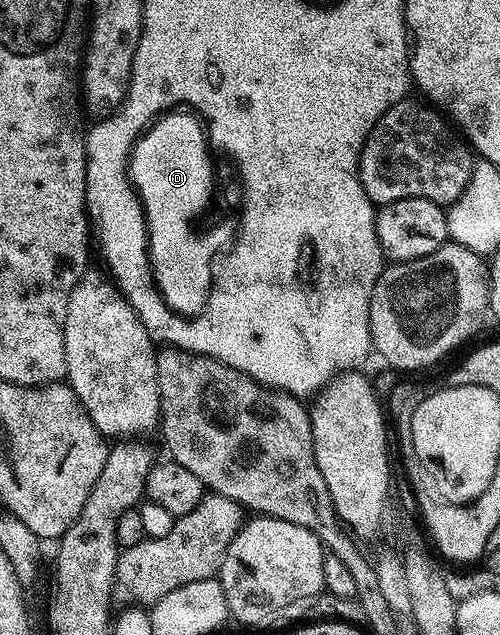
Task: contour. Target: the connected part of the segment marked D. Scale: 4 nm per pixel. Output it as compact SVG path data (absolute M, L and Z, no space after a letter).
M172 109L161 114L136 140L132 158L128 160L132 185L136 188L136 196L144 207L144 220L148 223L148 257L152 264L152 278L156 280L156 287L171 311L189 317L201 315L208 304L212 292L214 264L221 252L233 242L238 231L235 222L221 221L211 233L205 233L199 239L192 236L191 227L188 227L191 215L195 215L200 207L204 207L204 199L208 199L208 178L214 174L208 147L210 148L210 140L201 120L187 110Z

